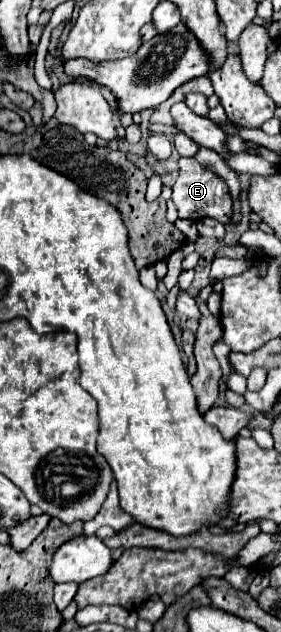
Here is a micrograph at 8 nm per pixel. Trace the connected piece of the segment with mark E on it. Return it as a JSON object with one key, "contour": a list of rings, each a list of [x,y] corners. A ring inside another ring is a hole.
{"contour":[[[181,158],[179,160],[179,178],[173,184],[173,204],[179,210],[179,218],[217,218],[223,224],[229,224],[233,216],[233,198],[227,190],[227,184],[213,172],[205,170],[201,164],[197,164],[193,158]]]}

